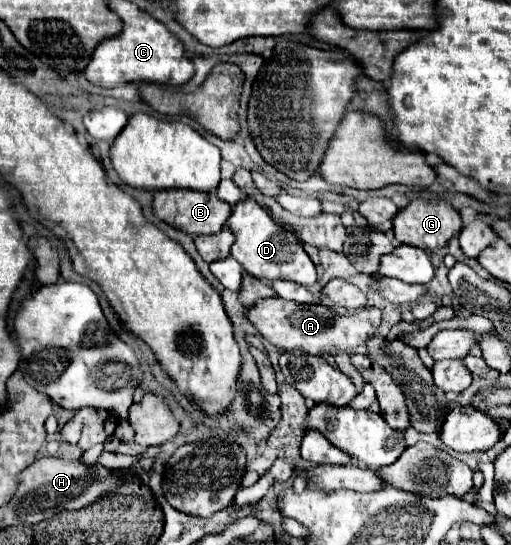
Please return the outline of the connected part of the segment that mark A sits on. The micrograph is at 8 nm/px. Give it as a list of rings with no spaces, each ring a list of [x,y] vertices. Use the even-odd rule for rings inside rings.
[[[276,296],[276,298],[264,298],[264,300],[256,302],[256,306],[252,306],[248,310],[248,320],[278,350],[302,348],[308,354],[322,356],[322,354],[332,354],[334,348],[340,348],[344,352],[354,352],[362,344],[366,344],[366,340],[372,336],[372,332],[380,324],[380,310],[362,308],[362,310],[346,314],[346,316],[336,316],[326,306],[288,302],[288,300]]]

